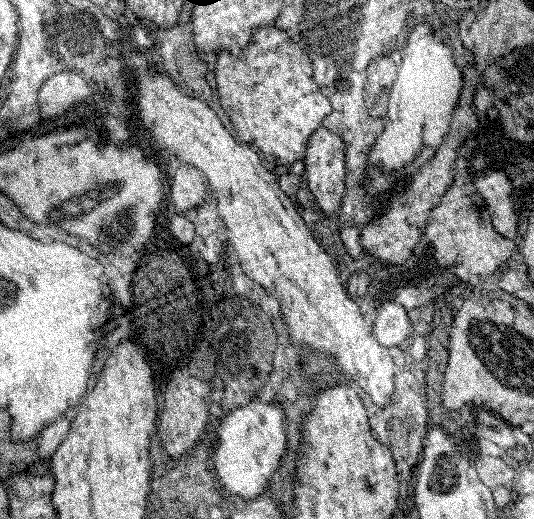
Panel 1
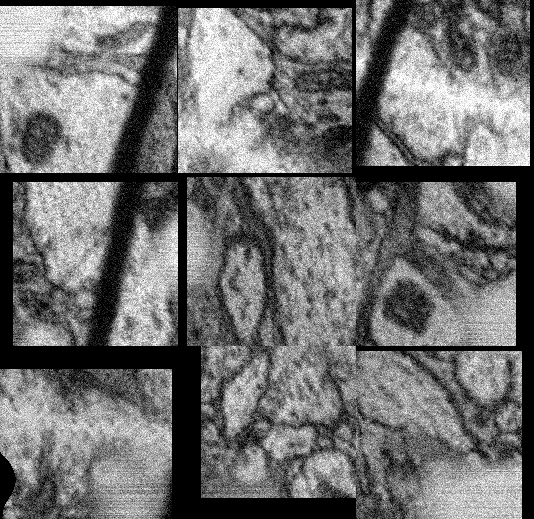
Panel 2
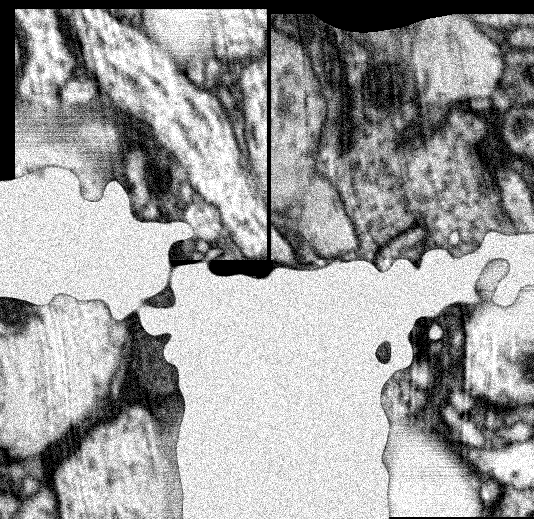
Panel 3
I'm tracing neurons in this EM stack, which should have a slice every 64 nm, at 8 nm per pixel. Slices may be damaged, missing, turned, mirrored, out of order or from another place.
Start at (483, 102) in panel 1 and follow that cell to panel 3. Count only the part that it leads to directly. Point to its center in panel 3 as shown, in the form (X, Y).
(479, 105)

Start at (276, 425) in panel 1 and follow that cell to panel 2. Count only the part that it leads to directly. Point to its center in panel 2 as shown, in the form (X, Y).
(243, 290)

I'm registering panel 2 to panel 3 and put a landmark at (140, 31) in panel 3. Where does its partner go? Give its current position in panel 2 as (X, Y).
(135, 404)

